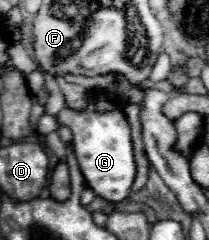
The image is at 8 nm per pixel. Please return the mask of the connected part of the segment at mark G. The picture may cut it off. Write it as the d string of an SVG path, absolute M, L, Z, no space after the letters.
M93 92L89 96L89 106L81 112L61 110L57 114L59 124L65 124L73 132L73 146L79 170L83 174L85 186L95 192L95 196L107 202L123 202L131 194L131 184L135 180L135 162L131 148L131 130L125 114L119 110L119 102L105 92Z

